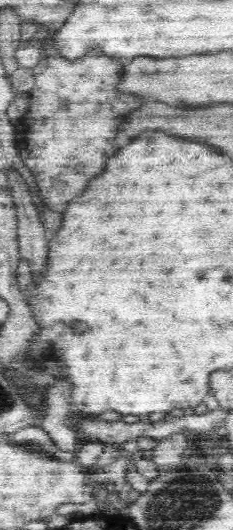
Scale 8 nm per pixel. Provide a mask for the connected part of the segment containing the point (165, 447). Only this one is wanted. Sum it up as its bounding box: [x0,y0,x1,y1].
[151,433,188,473]

